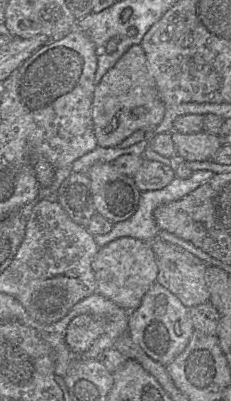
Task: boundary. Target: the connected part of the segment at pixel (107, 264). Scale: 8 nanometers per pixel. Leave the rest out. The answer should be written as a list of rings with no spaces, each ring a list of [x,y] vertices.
[[[118,238],[100,247],[92,261],[96,280],[96,293],[130,312],[136,310],[149,288],[157,282],[158,266],[149,242],[130,238]]]

